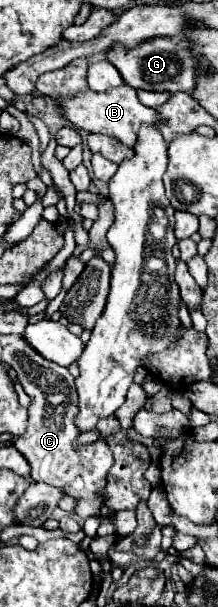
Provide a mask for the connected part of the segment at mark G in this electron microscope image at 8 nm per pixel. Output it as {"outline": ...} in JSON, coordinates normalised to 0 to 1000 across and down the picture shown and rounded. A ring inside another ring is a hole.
{"outline":[[[716,59],[706,66],[670,66],[670,72],[633,72],[633,79],[560,79],[532,72],[486,86],[486,99],[532,109],[560,132],[624,148],[706,148],[706,152],[881,152],[899,132],[899,96],[872,86],[872,69],[844,63]]]}

